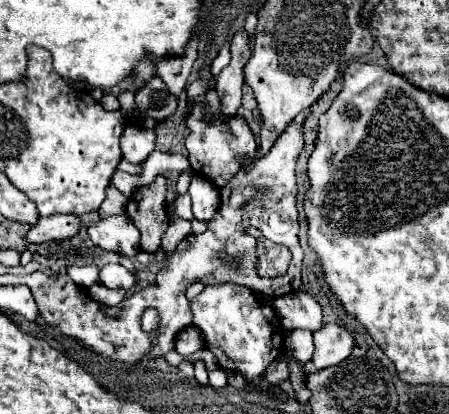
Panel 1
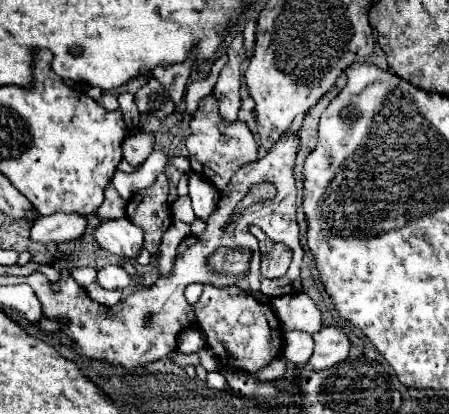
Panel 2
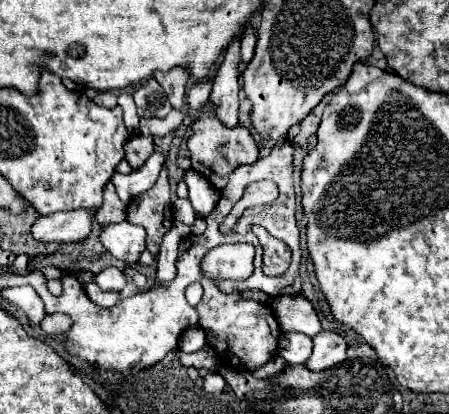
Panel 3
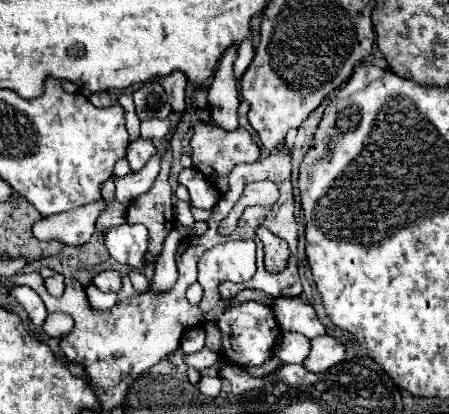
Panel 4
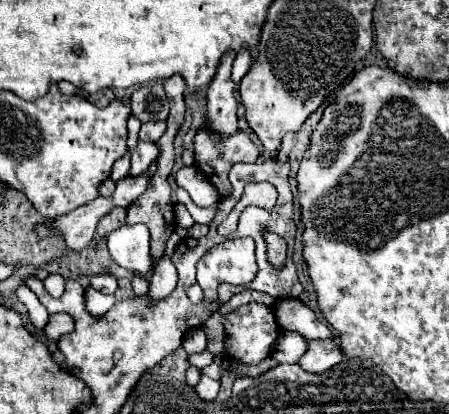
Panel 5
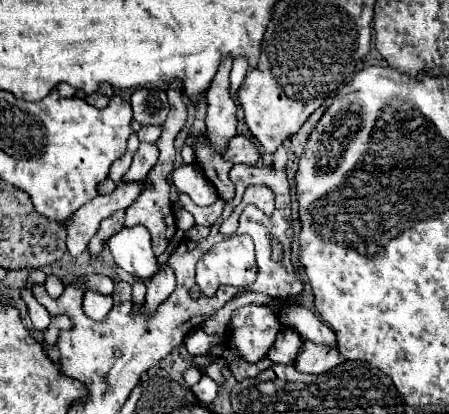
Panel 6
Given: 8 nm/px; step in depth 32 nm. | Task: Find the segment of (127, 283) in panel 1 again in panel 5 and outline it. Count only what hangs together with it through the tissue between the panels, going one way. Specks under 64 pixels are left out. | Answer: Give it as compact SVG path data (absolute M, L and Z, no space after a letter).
M98 274L90 278L90 286L102 294L114 294L118 288L118 278L114 274Z

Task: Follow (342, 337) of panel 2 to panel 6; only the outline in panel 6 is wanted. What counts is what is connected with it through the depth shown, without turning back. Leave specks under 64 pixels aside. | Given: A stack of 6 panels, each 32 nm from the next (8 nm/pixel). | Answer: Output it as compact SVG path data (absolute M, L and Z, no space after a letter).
M310 340L302 342L302 350L296 356L296 368L304 374L322 374L338 364L338 348L328 348L322 344L312 344Z

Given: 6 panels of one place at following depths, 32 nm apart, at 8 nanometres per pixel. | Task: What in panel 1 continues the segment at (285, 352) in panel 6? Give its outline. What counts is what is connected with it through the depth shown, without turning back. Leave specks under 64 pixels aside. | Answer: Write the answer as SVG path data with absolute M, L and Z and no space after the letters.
M292 330L284 338L284 352L292 356L294 360L300 360L300 364L310 362L314 354L314 342L312 342L312 332L304 330Z

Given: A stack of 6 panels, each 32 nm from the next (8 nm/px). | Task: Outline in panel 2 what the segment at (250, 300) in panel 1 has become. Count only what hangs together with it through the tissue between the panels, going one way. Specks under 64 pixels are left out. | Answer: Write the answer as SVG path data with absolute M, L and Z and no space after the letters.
M204 284L200 300L194 304L196 324L206 334L208 346L220 358L222 366L244 370L252 376L280 354L282 332L278 328L270 328L270 320L264 310L268 310L266 304L260 304L254 296L236 286L218 288L212 284Z

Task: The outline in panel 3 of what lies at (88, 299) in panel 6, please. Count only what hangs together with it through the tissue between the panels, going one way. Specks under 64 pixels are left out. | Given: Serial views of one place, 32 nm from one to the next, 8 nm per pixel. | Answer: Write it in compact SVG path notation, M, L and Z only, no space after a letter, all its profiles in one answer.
M90 282L90 284L86 286L86 294L88 294L88 298L90 298L96 306L100 306L100 308L112 308L112 306L118 302L118 292L104 292L104 290L100 290L94 282Z

